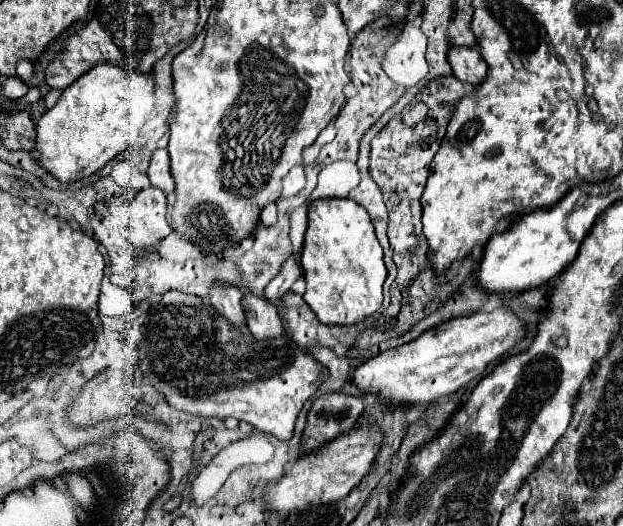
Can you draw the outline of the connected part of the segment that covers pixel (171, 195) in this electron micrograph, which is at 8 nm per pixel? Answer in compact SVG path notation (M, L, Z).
M167 147L157 149L151 155L151 165L147 169L147 175L151 179L151 185L161 189L167 195L167 199L173 203L175 201L175 181L173 181L171 167L169 167L169 151L167 151Z

